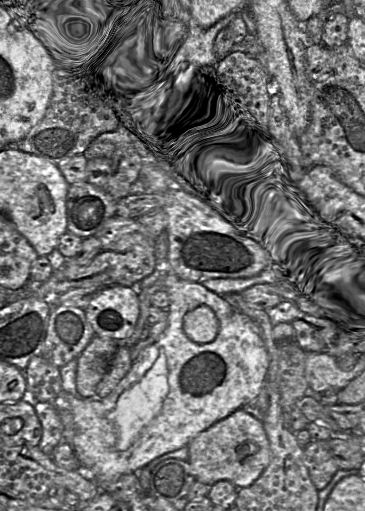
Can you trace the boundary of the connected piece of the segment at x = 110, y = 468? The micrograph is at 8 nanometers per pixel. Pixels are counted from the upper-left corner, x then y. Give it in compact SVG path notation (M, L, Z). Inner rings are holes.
M165 273L164 290L168 293L170 298L170 305L168 311L168 324L159 339L152 345L146 347L138 357L133 361L131 369L126 376L118 383L114 390L103 398L82 399L74 397L68 392L61 391L55 398L53 404L58 409L69 410L74 417L75 431L72 438L72 447L75 450L76 456L80 462L82 471L90 476L92 479L104 479L112 481L124 474L138 473L138 471L147 466L155 458L162 456L165 453L178 450L184 446L188 446L190 441L196 437L200 432L206 430L214 423L226 418L231 413L243 405L249 403L257 397L261 388L264 386L264 380L269 368L269 355L265 347L264 341L260 336L259 328L243 313L239 312L223 296L208 290L201 282L191 282L180 279L172 273ZM200 305L207 305L210 307L218 321L219 332L214 341L206 344L198 344L188 338L184 332L183 322L184 316L191 310Z

